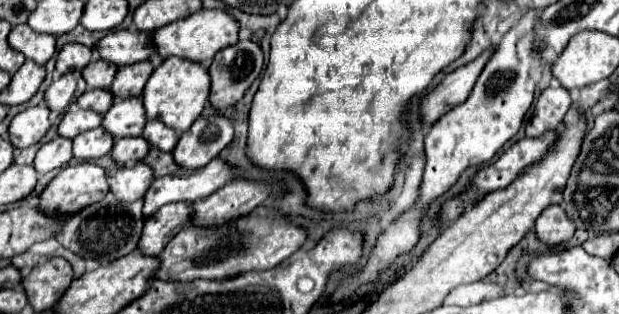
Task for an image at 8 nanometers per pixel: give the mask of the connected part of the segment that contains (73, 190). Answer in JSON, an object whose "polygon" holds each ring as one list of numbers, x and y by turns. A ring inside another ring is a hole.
{"polygon":[[88,162,64,166,40,194,40,208,60,208,62,214,72,214,94,202,100,202,108,192,110,188,106,172,98,164]]}

